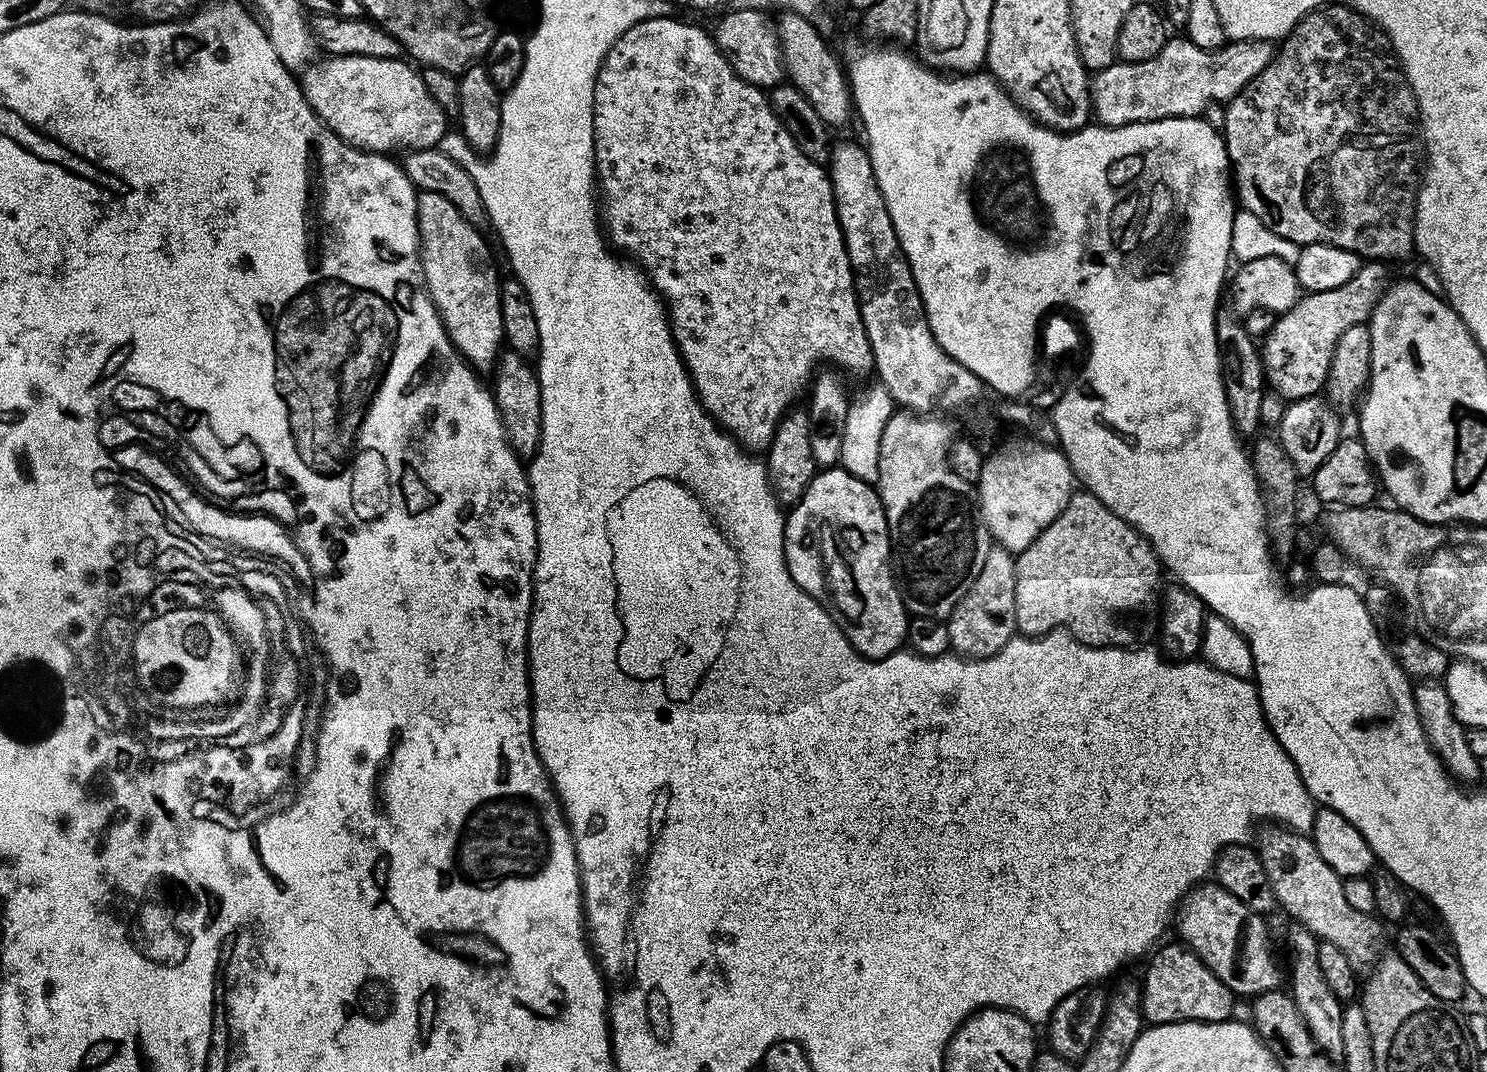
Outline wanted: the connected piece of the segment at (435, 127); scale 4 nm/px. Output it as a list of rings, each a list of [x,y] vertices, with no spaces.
[[[328,56],[323,59],[317,59],[303,69],[299,77],[300,88],[314,114],[318,114],[324,125],[351,148],[381,154],[395,153],[395,148],[434,148],[439,145],[444,133],[449,131],[449,116],[442,106],[438,106],[438,102],[434,102],[434,98],[430,98],[430,90],[426,90],[423,75],[407,59],[387,60],[369,56]]]

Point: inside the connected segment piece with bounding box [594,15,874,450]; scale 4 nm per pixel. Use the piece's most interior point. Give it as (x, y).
(737, 230)

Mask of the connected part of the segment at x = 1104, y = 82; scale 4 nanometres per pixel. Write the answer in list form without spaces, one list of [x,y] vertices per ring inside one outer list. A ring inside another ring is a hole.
[[[1170,38],[1154,58],[1129,60],[1106,66],[1106,70],[1095,73],[1090,80],[1092,98],[1091,115],[1096,116],[1106,128],[1117,128],[1127,124],[1145,124],[1147,120],[1165,120],[1171,116],[1200,116],[1215,100],[1227,102],[1235,98],[1252,79],[1272,61],[1274,44],[1270,40],[1234,40],[1211,52],[1194,46],[1187,38]]]

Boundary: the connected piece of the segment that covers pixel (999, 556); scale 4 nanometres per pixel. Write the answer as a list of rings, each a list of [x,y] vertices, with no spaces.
[[[999,546],[986,554],[986,562],[974,586],[966,590],[962,602],[954,606],[946,621],[950,630],[951,651],[970,660],[990,658],[1017,635],[1014,610],[1014,582],[1016,581],[1016,556]]]

